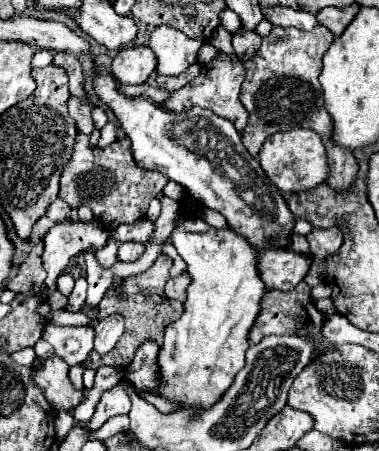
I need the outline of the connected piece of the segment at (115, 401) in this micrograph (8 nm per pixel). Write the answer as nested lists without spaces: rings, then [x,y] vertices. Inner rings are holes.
[[[116,384],[112,390],[102,394],[94,416],[90,418],[90,422],[86,422],[86,426],[90,432],[96,432],[98,428],[102,428],[102,424],[108,418],[112,418],[116,414],[128,414],[128,412],[130,412],[130,398],[124,392],[124,386]]]

